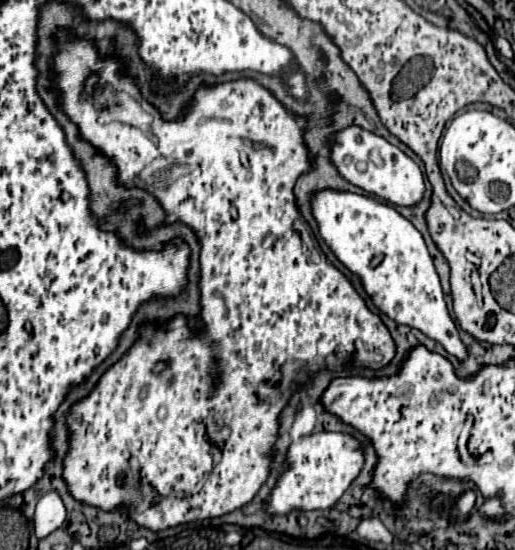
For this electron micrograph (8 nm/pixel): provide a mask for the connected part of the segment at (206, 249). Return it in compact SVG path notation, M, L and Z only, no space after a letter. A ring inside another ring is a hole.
M58 29L56 33L54 33L54 45L56 45L56 53L54 53L54 57L52 57L52 85L50 85L50 89L52 91L56 91L58 93L58 107L70 117L70 121L78 127L78 131L80 131L80 137L84 139L84 141L88 141L100 155L104 155L104 157L108 157L112 163L114 163L114 167L116 167L116 177L119 184L125 185L130 179L132 179L135 176L138 176L140 174L140 171L146 167L146 165L150 165L150 163L154 163L156 159L174 159L178 165L182 165L184 169L182 171L178 171L176 173L176 179L170 183L170 189L168 191L164 191L164 193L160 193L160 197L156 197L158 199L158 203L162 205L162 209L164 209L164 223L174 223L174 221L182 221L184 225L188 225L192 231L194 231L194 235L198 237L198 241L200 241L200 281L198 281L198 287L200 287L200 307L202 307L202 311L200 311L200 321L202 321L202 327L190 327L188 325L188 317L184 317L184 315L176 315L174 319L168 319L164 325L158 325L156 321L152 321L150 323L150 327L148 325L144 325L144 327L140 327L140 335L138 335L138 339L134 341L134 345L122 355L122 359L118 359L112 367L108 367L106 371L104 371L104 375L100 377L100 381L96 383L96 387L90 391L90 395L88 397L84 397L82 401L78 401L76 403L76 411L78 411L78 415L82 417L82 421L78 421L78 427L74 427L74 429L68 429L68 433L70 433L70 437L68 437L68 453L66 453L66 457L64 457L64 471L62 471L62 479L66 481L66 485L68 485L68 493L76 499L76 501L80 501L80 503L84 503L84 505L92 505L92 507L98 507L98 509L102 509L102 511L116 511L116 509L120 509L122 507L122 483L120 483L120 475L118 475L118 467L128 467L128 457L130 455L134 455L138 461L140 461L140 469L138 469L138 477L140 477L140 481L148 481L148 485L160 495L160 501L158 503L154 503L154 505L150 505L150 507L146 507L144 509L144 513L130 513L130 517L132 517L132 521L136 521L138 525L142 525L142 527L148 527L148 529L152 529L152 531L160 531L160 529L168 529L168 527L174 527L174 525L180 525L180 523L190 523L190 521L196 521L196 519L208 519L208 517L220 517L220 515L226 515L226 513L230 513L230 511L234 511L234 509L240 509L240 507L244 507L244 505L248 505L254 497L256 497L256 493L260 491L260 487L266 483L266 479L268 479L268 475L270 475L270 463L272 463L272 453L274 453L274 443L276 443L276 439L278 439L278 427L280 427L280 413L282 413L282 409L284 409L284 405L274 405L274 403L258 403L258 399L256 399L256 395L254 395L254 391L256 391L256 387L258 387L258 383L266 383L268 387L278 387L280 385L280 381L282 381L282 377L284 377L284 365L286 363L294 363L294 361L304 361L304 363L308 363L308 379L306 379L306 383L308 381L312 381L312 377L318 373L318 371L322 371L324 369L324 359L328 357L328 355L336 355L338 359L342 359L342 361L350 361L352 359L352 355L356 353L356 341L358 339L362 339L362 343L364 343L364 347L366 349L370 349L370 351L374 351L374 353L378 353L378 355L382 355L382 363L380 365L374 365L374 367L378 367L378 369L382 369L382 367L386 367L386 365L390 365L390 361L394 359L394 355L396 355L396 343L394 343L394 339L392 339L392 335L390 335L390 331L388 331L388 327L382 323L382 319L378 317L378 315L374 315L368 307L366 307L366 303L364 303L364 299L358 295L358 291L354 289L354 285L352 285L352 281L342 273L342 271L338 271L332 263L330 263L326 258L321 260L321 263L314 263L312 261L312 253L308 251L308 247L302 243L302 239L300 239L300 233L294 229L294 221L296 221L296 217L300 215L300 209L298 209L298 203L296 203L296 195L294 195L294 185L296 185L296 181L298 181L298 177L300 175L304 175L304 173L308 173L310 171L310 165L312 165L312 157L310 157L310 151L308 151L308 145L306 145L306 141L304 141L304 129L308 127L308 119L304 117L304 115L292 115L290 111L286 111L286 107L268 91L268 89L264 89L256 79L250 79L250 77L242 77L242 79L234 79L234 81L226 81L226 83L214 83L214 85L206 85L206 83L202 83L198 89L196 89L196 93L194 93L194 97L188 101L188 105L186 105L186 111L184 111L184 115L180 117L180 119L164 119L162 115L160 115L160 111L152 105L152 103L148 103L148 101L144 101L144 107L146 107L146 112L142 108L142 103L140 99L134 99L131 96L120 92L117 93L114 91L113 87L110 87L110 85L118 85L122 91L126 91L126 93L140 93L140 87L136 85L136 79L130 75L130 71L126 71L126 59L124 57L120 57L120 55L116 55L116 51L112 51L110 55L106 55L106 57L102 57L100 55L100 51L98 51L98 47L96 47L96 41L94 39L84 39L84 37L78 37L72 29ZM92 75L98 75L100 77L100 81L98 81L98 85L96 85L96 93L98 93L98 96L93 96L92 99L88 99L88 97L84 97L84 89L86 89L86 79L88 77L92 77ZM111 121L119 121L124 124L116 123L115 125L107 125L107 126L101 126L98 122L111 122ZM242 151L246 152L246 157L248 157L248 161L246 161L246 165L242 165L242 161L240 161L240 153ZM264 233L266 235L272 235L276 237L276 241L274 241L274 245L272 247L264 247L262 245L262 241L260 241L260 237L264 237ZM158 361L166 361L166 367L164 367L164 371L160 371L160 373L156 373L154 371L154 367L156 367L156 363ZM212 409L216 409L216 413L222 417L222 423L224 425L228 425L230 427L230 437L224 441L224 443L214 443L210 437L208 437L208 433L206 433L206 421L208 421L208 411L212 411Z

